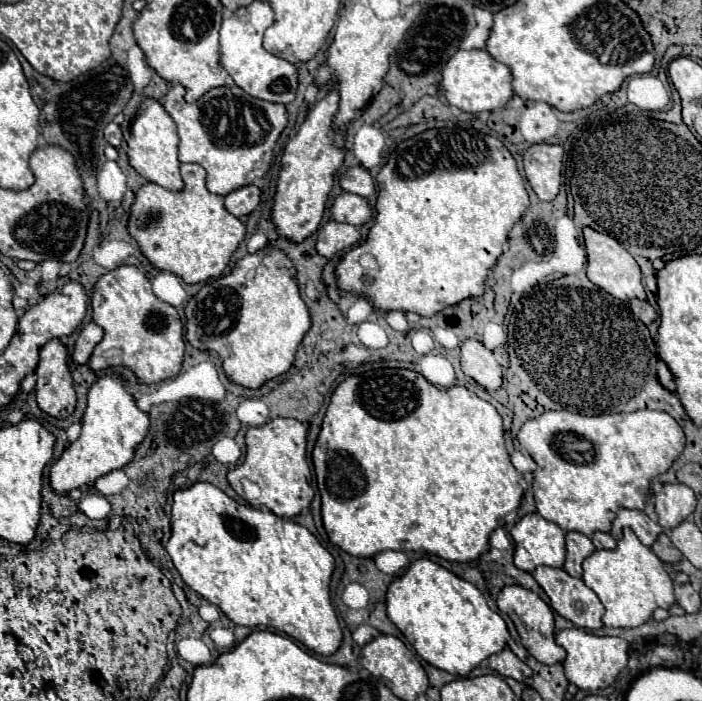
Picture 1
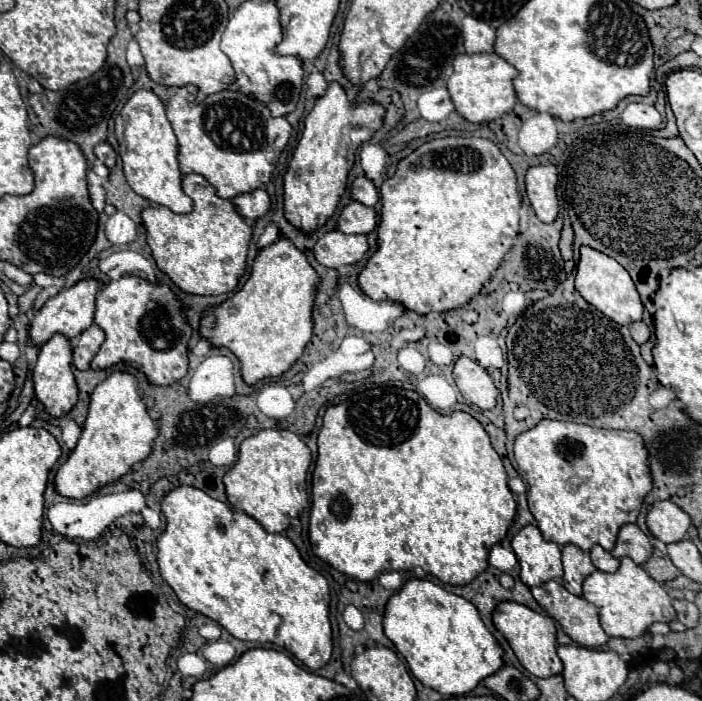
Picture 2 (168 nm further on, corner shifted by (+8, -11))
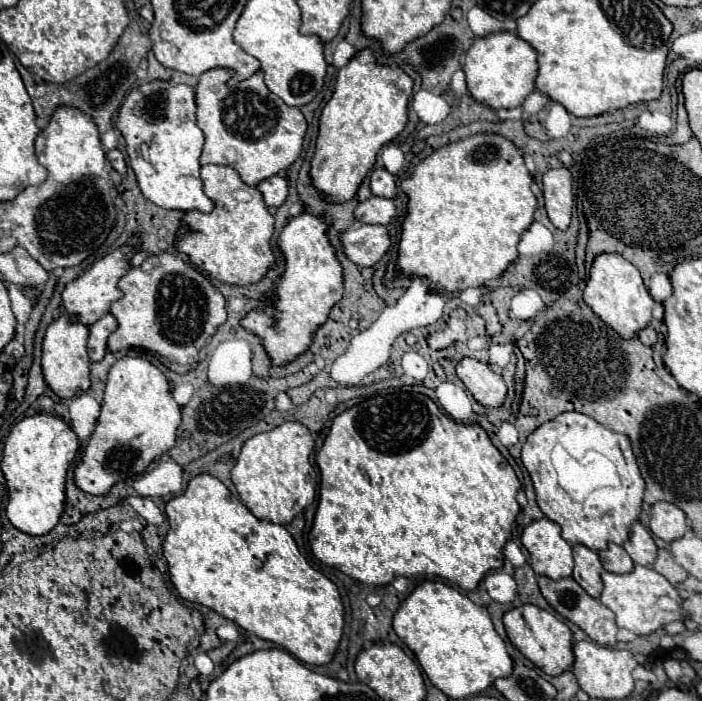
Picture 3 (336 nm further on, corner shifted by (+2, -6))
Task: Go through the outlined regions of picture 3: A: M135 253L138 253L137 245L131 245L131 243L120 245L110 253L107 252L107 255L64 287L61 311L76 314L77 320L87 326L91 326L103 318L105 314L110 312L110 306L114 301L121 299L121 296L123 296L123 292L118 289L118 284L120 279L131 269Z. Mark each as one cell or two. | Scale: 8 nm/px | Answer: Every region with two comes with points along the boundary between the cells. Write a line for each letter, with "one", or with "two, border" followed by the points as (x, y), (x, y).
A: one

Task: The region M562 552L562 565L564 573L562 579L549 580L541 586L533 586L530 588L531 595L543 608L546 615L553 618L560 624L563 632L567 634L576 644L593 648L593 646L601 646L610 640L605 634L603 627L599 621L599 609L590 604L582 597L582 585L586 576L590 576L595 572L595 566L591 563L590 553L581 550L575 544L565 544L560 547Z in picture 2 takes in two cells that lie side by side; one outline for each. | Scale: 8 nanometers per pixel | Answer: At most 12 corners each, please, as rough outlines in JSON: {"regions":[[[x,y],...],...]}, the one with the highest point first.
{"regions":[[[575,544],[560,550],[560,584],[580,596],[585,577],[596,569],[590,553]],[[558,580],[530,588],[576,644],[610,640],[599,609]]]}

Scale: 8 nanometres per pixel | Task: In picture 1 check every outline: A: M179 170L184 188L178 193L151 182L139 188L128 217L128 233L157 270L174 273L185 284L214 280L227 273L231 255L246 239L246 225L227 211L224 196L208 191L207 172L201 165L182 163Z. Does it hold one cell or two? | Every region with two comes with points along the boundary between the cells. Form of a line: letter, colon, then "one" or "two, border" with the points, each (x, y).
A: one

